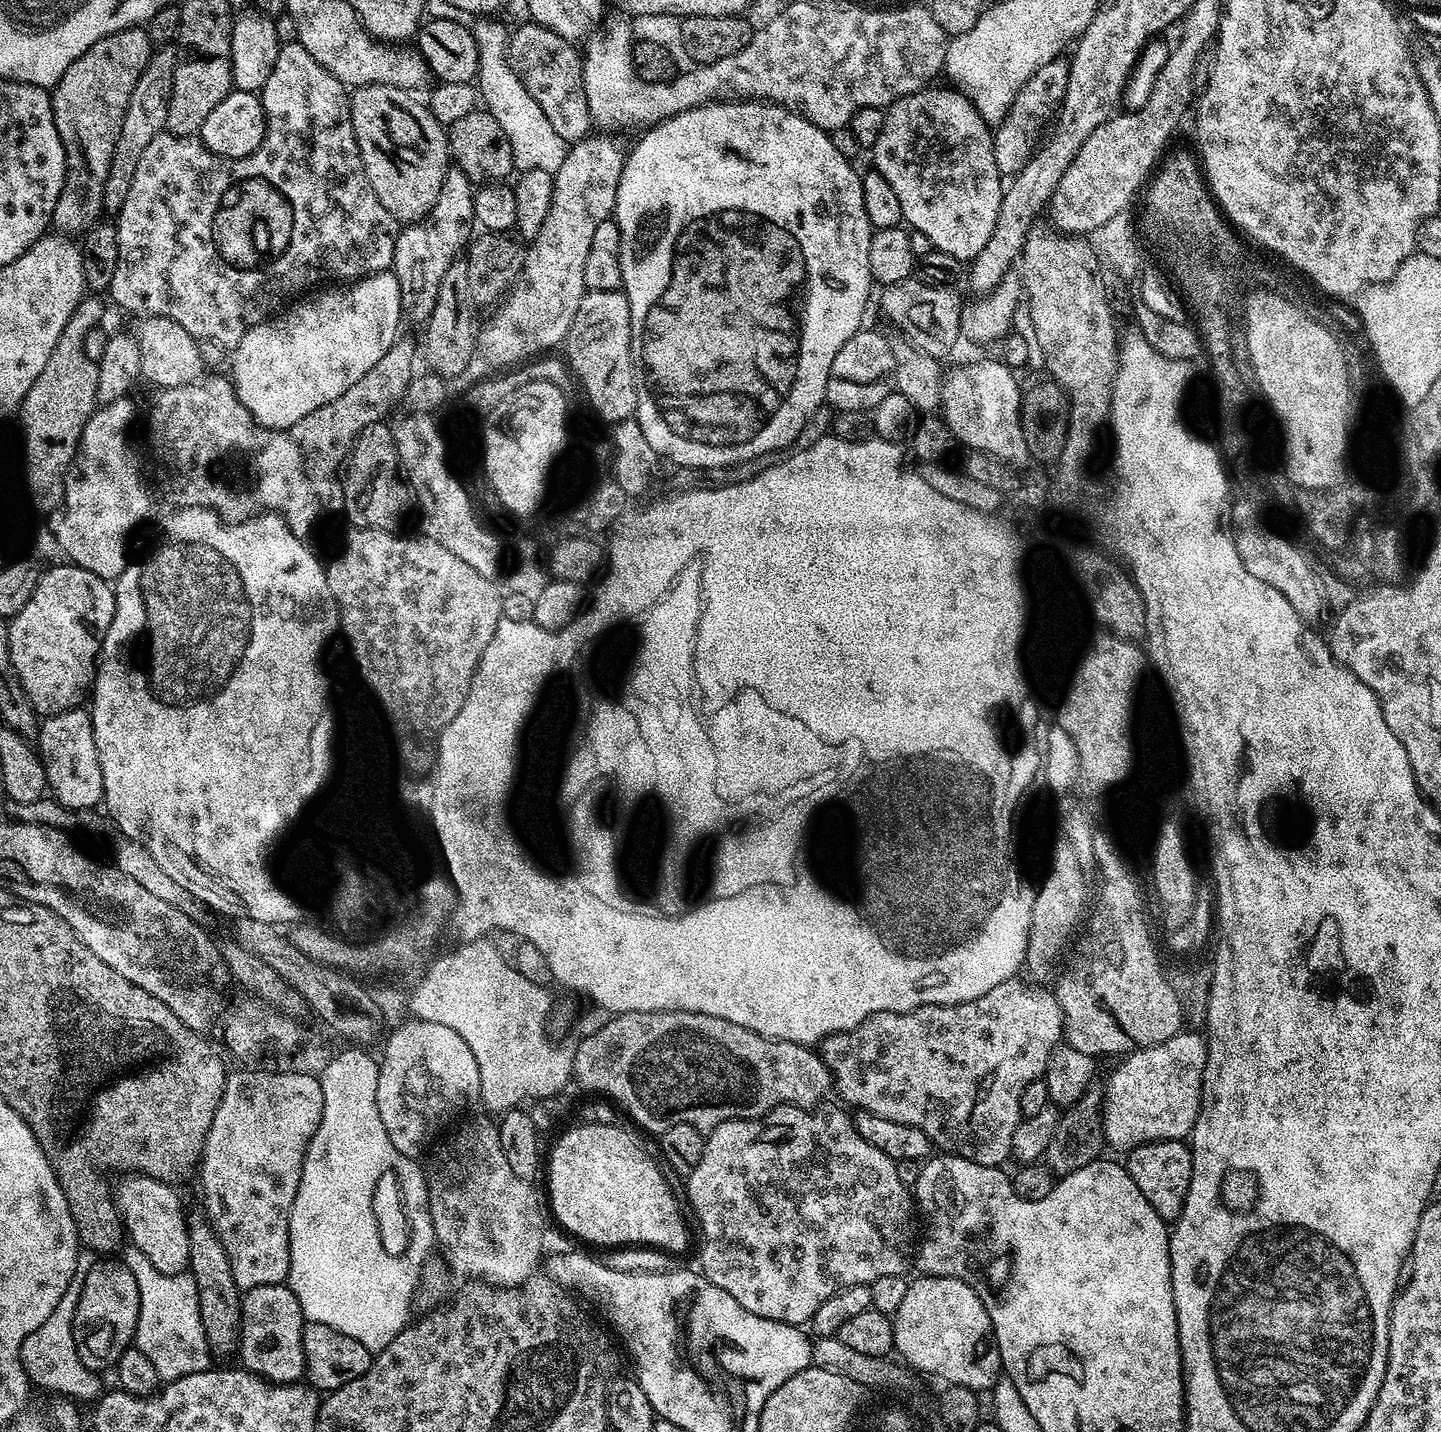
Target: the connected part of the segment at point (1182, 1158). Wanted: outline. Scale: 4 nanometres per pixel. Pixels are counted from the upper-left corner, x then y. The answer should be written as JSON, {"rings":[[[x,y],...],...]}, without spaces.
{"rings":[[[1180,1138],[1159,1140],[1157,1144],[1147,1144],[1130,1160],[1132,1177],[1138,1182],[1146,1202],[1156,1211],[1157,1218],[1169,1226],[1183,1225],[1192,1213],[1196,1197],[1196,1153],[1185,1144]]]}

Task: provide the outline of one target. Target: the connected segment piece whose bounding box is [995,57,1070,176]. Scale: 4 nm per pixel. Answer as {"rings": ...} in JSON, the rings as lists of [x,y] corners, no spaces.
{"rings":[[[1060,57],[1051,60],[1049,65],[1045,65],[1040,72],[1037,72],[1026,90],[1020,88],[1005,121],[997,128],[995,134],[995,150],[1001,174],[1016,176],[1023,171],[1034,150],[1031,134],[1035,132],[1040,122],[1048,117],[1052,118],[1055,110],[1061,105],[1067,92],[1069,72],[1069,61]]]}

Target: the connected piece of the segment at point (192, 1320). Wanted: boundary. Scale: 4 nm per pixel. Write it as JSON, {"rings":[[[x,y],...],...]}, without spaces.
{"rings":[[[148,1254],[138,1267],[148,1290],[148,1306],[144,1317],[144,1333],[140,1335],[139,1349],[150,1360],[161,1381],[183,1381],[187,1377],[204,1374],[210,1369],[206,1354],[206,1326],[204,1302],[195,1287],[175,1284],[164,1273],[164,1267],[155,1255]]]}

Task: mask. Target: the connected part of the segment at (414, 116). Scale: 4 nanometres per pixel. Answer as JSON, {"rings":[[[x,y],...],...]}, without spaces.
{"rings":[[[380,90],[358,112],[360,153],[374,198],[401,229],[427,224],[449,191],[458,161],[446,138],[441,117],[426,110],[423,99],[411,92]]]}

